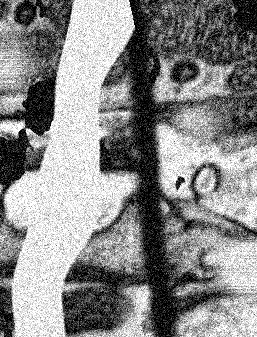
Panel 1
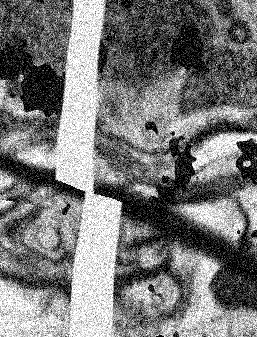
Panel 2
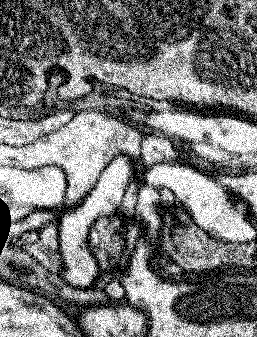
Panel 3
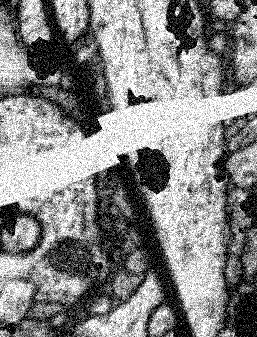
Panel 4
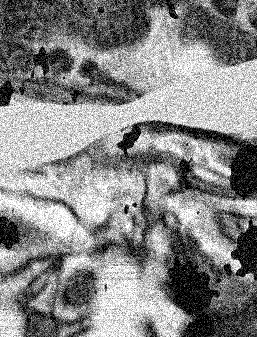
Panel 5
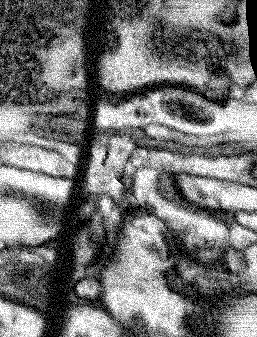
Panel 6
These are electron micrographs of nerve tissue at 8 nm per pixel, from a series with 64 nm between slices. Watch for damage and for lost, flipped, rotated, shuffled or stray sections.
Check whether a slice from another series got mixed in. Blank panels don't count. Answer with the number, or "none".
4

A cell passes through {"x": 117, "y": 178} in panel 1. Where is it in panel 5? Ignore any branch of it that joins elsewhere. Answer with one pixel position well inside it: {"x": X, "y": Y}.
{"x": 199, "y": 226}

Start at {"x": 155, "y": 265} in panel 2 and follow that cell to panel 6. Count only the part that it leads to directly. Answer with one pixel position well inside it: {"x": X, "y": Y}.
{"x": 90, "y": 290}

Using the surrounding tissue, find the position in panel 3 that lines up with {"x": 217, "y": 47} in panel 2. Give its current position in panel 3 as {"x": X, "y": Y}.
{"x": 221, "y": 26}

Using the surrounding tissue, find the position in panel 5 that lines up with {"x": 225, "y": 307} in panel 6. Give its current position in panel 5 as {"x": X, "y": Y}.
{"x": 227, "y": 334}

